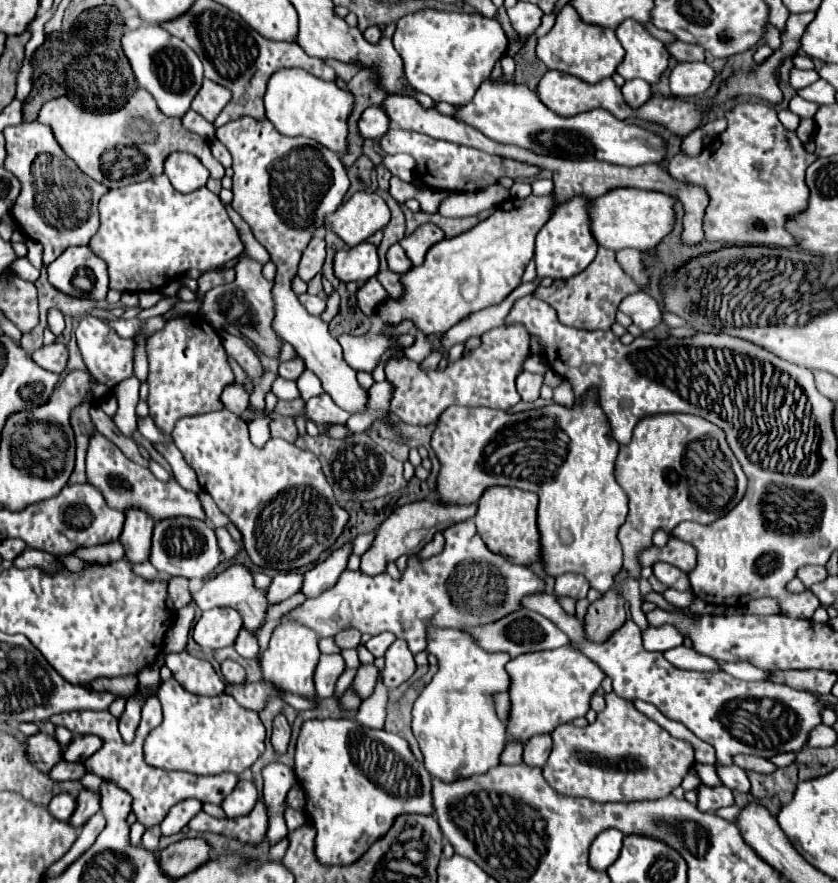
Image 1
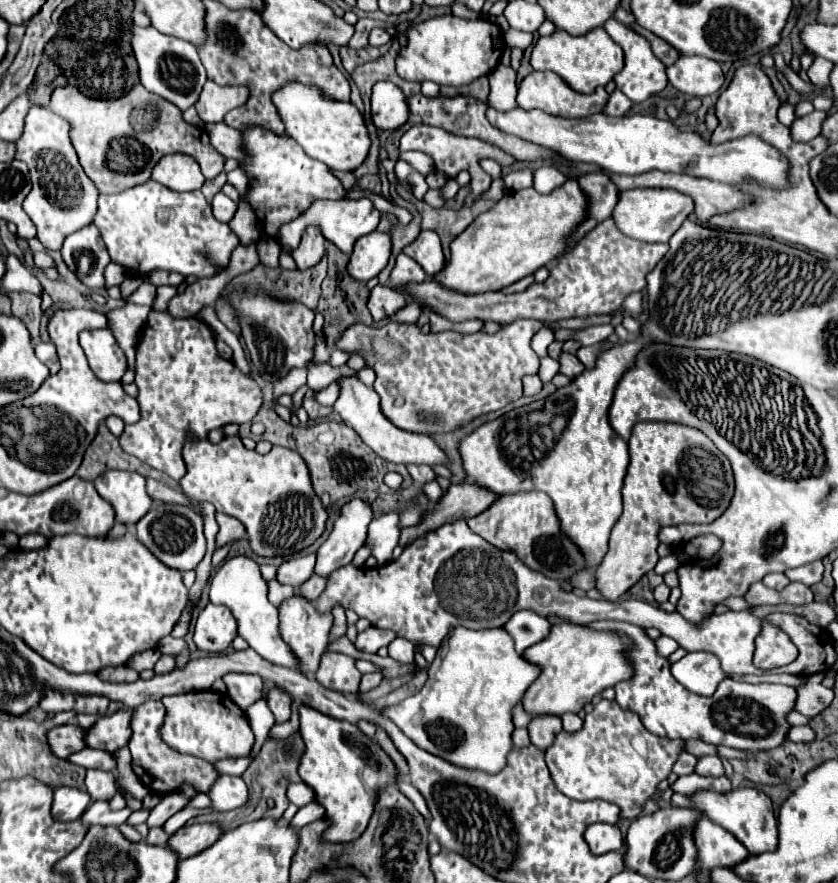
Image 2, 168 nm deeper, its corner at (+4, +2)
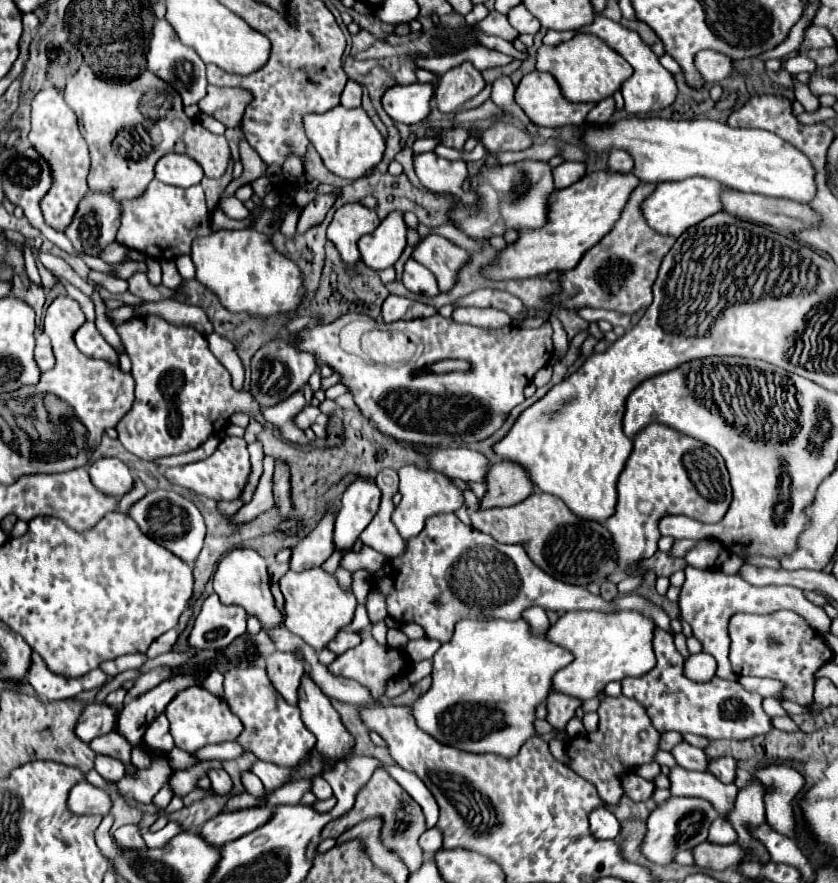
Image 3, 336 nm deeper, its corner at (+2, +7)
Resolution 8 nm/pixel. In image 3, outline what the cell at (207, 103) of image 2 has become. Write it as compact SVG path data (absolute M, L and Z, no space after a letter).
M209 84L207 96L199 100L203 114L215 116L227 128L235 128L241 122L243 110L249 106L253 94L245 88L219 88Z

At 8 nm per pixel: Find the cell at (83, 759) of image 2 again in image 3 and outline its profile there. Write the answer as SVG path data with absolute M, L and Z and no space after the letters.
M109 732L107 736L99 736L99 738L91 740L89 746L95 754L111 756L111 758L117 758L119 762L123 762L123 764L129 764L131 744L125 738L121 738L117 732Z

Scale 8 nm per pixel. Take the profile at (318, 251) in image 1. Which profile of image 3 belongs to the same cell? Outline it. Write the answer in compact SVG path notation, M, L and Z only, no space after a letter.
M327 194L317 196L313 202L309 202L301 210L301 216L299 216L299 222L297 222L297 234L305 234L307 230L319 226L333 204L335 204L335 196L327 196Z

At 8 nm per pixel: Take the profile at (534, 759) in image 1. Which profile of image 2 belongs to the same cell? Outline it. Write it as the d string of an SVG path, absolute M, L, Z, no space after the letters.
M537 715L537 717L533 717L533 721L529 723L527 729L531 735L531 743L535 747L539 747L541 751L545 751L563 727L561 727L561 717L557 717L557 715Z

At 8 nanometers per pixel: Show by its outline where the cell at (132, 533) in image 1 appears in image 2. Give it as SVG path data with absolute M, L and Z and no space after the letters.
M105 471L95 479L97 493L115 509L121 523L137 523L153 505L145 489L145 477L131 471Z

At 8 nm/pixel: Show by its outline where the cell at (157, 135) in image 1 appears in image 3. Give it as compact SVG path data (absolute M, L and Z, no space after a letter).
M83 64L67 80L63 98L77 114L81 136L89 146L89 188L95 192L111 194L117 200L137 198L153 180L157 160L169 152L197 160L207 178L219 178L227 170L231 150L225 136L211 134L199 120L187 118L179 94L163 84L163 80L157 80L149 70L129 84L111 84Z

